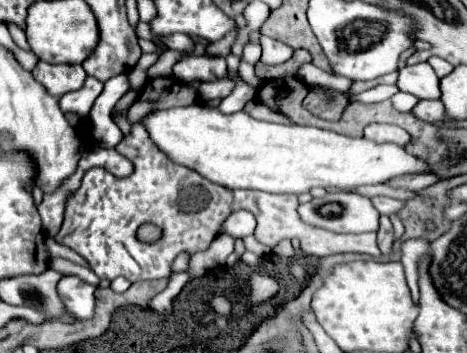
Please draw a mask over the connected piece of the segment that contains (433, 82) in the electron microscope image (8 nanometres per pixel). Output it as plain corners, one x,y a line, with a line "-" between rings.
419,63
413,67
399,69
397,87
419,99
439,99
439,77
429,63

